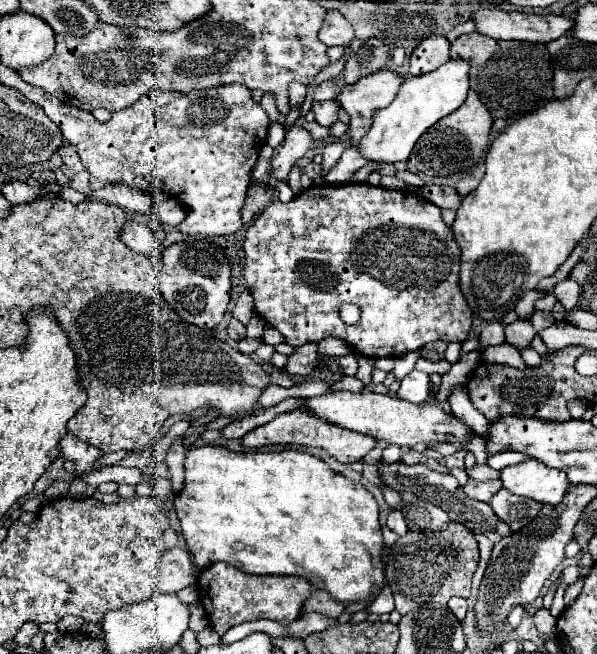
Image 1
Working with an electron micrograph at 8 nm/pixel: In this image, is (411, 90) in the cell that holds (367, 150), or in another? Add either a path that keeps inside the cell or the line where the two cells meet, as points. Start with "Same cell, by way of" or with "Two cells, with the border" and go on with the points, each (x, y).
Same cell, by way of (373, 150), (400, 133)

